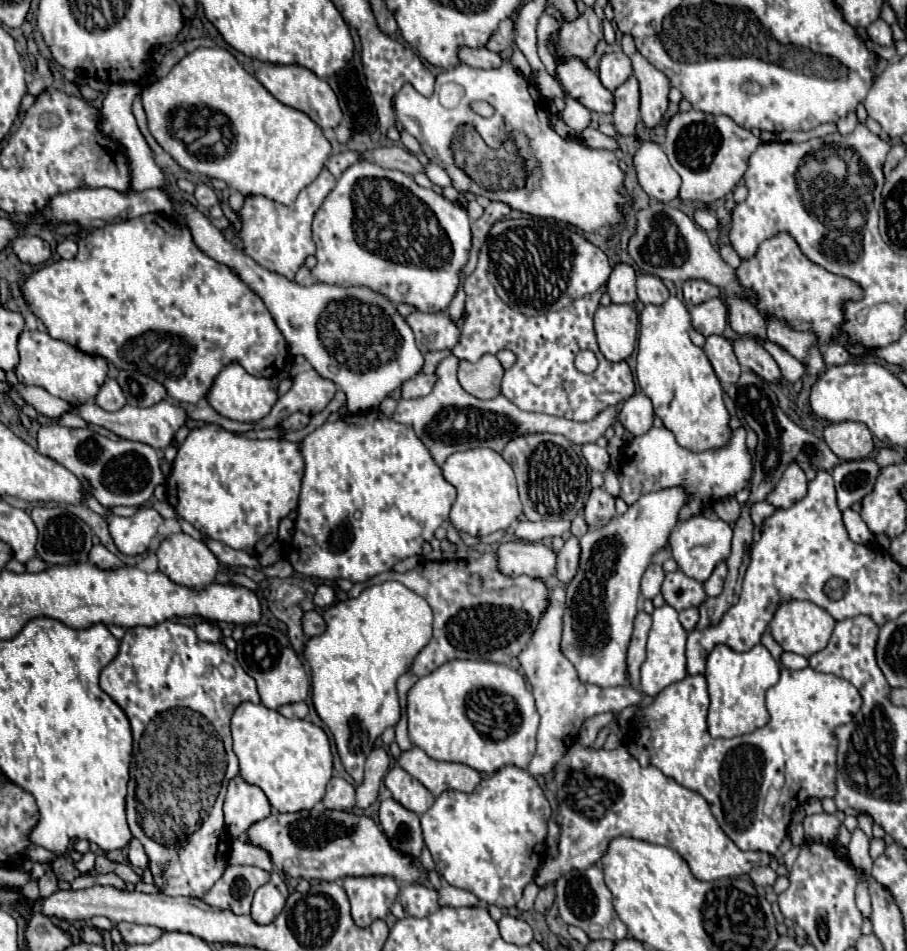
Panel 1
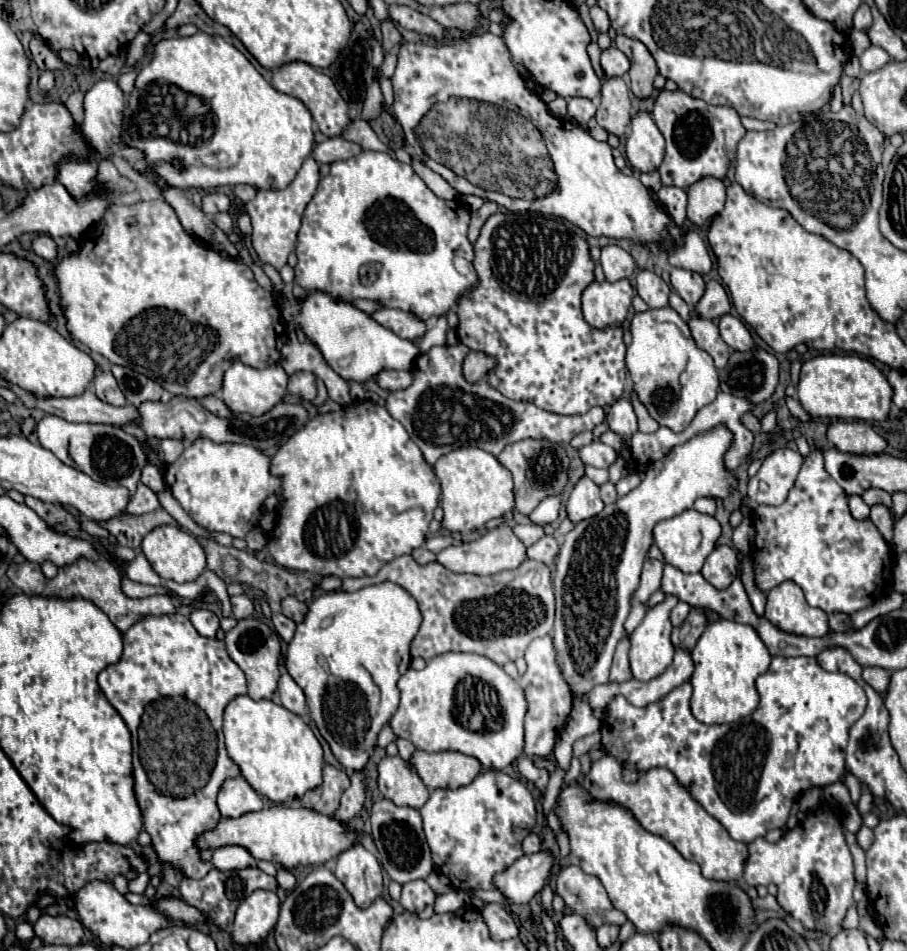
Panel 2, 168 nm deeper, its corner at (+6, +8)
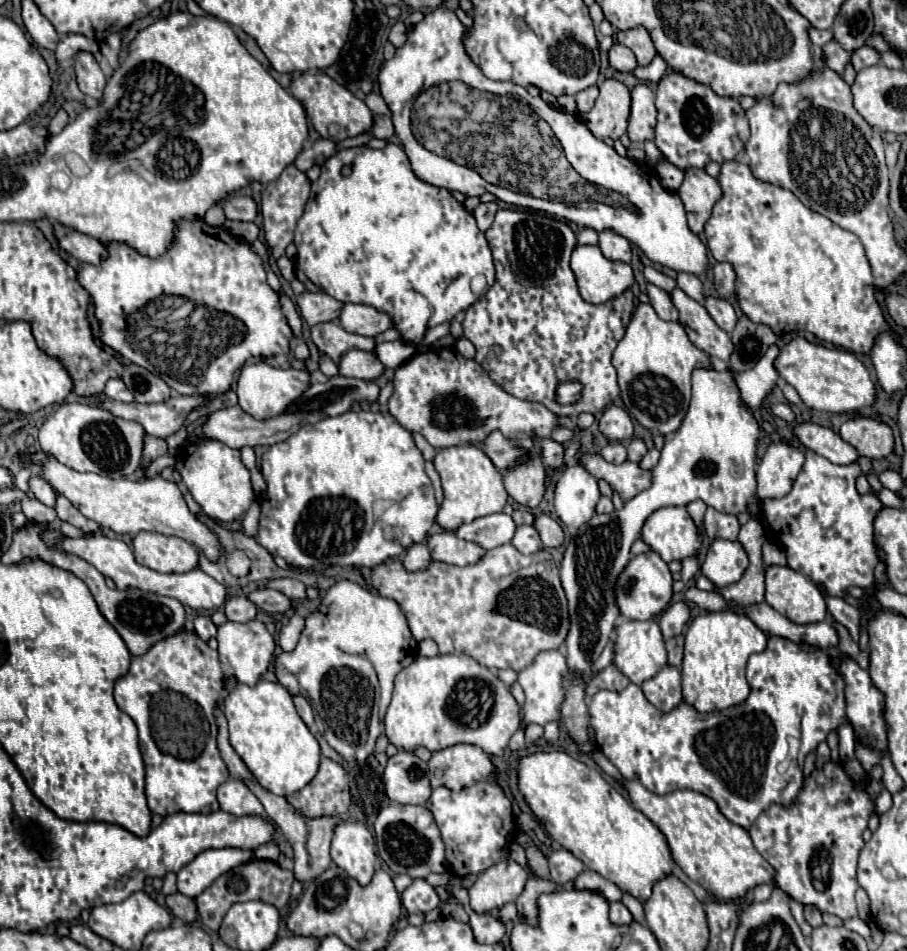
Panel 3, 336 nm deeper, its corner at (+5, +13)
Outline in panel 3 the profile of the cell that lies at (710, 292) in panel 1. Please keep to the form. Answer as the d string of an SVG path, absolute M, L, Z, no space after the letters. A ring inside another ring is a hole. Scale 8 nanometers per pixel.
M678 273L678 277L676 277L676 285L678 285L688 297L692 297L694 301L698 301L698 303L704 301L702 281L700 281L696 275L690 275L690 273Z

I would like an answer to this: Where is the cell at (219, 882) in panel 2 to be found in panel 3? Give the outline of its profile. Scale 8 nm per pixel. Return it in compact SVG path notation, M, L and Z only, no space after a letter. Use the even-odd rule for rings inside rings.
M252 859L246 861L234 869L230 869L228 873L220 875L204 893L200 893L200 897L196 897L196 907L200 913L202 923L206 925L204 929L208 931L218 931L220 923L226 915L226 911L240 901L264 901L268 905L274 905L276 909L284 909L290 901L290 887L294 883L294 875L292 871L282 869L278 863L272 861L260 861L260 859Z

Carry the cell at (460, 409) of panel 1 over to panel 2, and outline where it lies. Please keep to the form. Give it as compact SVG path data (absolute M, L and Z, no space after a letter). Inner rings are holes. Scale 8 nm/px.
M463 344L435 346L429 352L419 354L411 370L413 384L407 390L391 392L387 398L387 412L405 426L429 464L435 464L443 454L461 446L477 446L497 456L507 444L523 438L571 442L577 434L593 430L605 420L601 406L595 406L585 414L561 416L541 410L531 402L511 400L497 392L489 382L469 384L461 378L461 352L469 352L469 348Z

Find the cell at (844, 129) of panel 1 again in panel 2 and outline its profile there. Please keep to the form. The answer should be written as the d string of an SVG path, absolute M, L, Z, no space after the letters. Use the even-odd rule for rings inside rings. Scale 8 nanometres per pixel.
M843 76L843 78L841 78L841 88L843 88L843 104L851 104L851 96L853 96L853 92L857 90L857 86L859 86L859 80L849 78L849 76Z

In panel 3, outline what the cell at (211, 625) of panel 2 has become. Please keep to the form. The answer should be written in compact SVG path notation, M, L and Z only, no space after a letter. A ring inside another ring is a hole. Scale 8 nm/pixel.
M196 617L194 621L194 629L196 629L196 635L202 639L202 641L208 641L210 637L216 637L216 625L212 623L210 617Z

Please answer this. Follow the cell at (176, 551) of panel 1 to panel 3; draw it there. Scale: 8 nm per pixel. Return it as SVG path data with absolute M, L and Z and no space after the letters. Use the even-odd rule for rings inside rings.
M140 531L134 541L134 557L140 565L160 573L186 573L198 565L198 551L180 537L164 537L152 531Z

